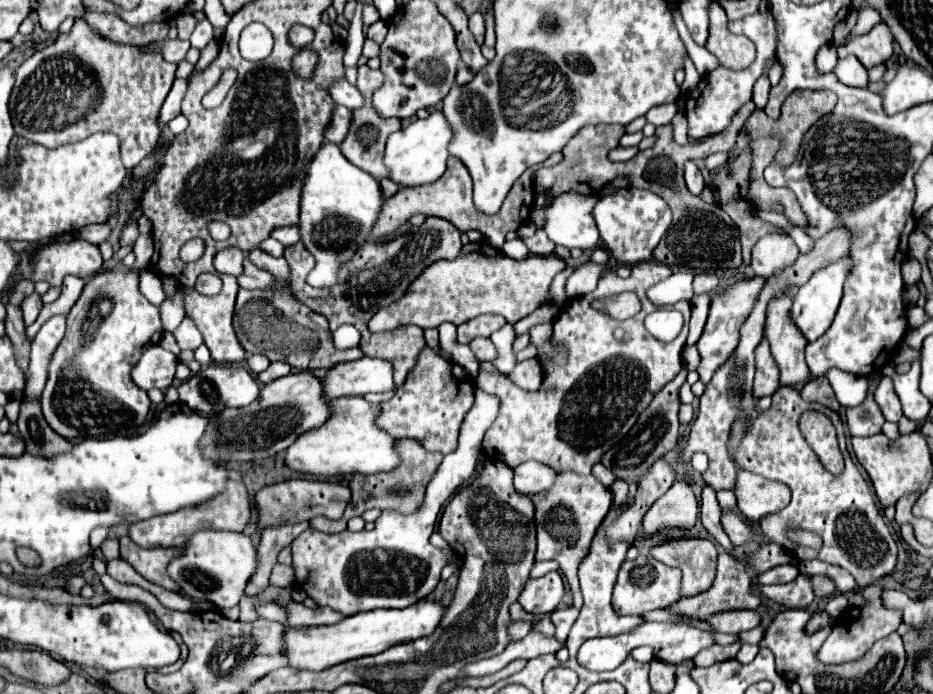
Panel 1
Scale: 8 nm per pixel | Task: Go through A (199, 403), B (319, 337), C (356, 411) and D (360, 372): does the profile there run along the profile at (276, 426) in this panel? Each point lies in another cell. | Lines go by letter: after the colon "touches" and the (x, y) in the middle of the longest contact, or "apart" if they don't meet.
A: touches (240, 406)
B: touches (302, 370)
C: touches (312, 428)
D: touches (324, 389)

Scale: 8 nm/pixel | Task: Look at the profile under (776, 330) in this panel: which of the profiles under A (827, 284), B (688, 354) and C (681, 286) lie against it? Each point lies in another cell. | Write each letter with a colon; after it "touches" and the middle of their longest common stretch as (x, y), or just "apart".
A: touches (795, 322)
B: apart
C: apart

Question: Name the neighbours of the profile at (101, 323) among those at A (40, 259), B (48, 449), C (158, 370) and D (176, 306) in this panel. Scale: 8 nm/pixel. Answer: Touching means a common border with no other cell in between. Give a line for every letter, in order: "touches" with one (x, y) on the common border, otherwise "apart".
A: touches (93, 275)
B: touches (50, 426)
C: touches (133, 367)
D: touches (161, 318)

